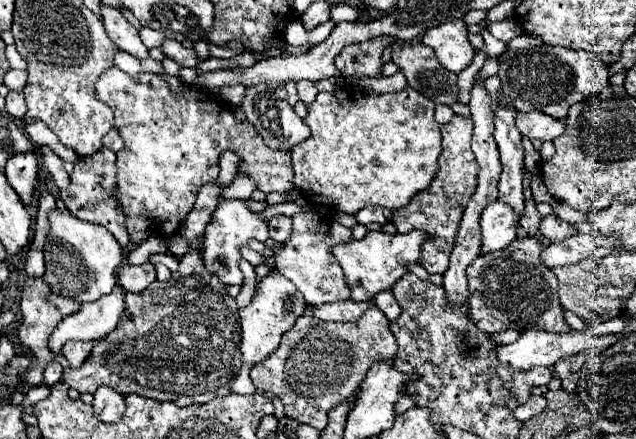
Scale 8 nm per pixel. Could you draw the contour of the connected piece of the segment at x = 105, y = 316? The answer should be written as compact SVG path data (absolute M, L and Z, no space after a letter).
M115 288L111 294L101 296L101 300L81 304L81 310L73 316L67 316L57 324L57 330L49 338L49 348L61 354L61 348L67 340L99 340L101 336L109 334L123 310L125 310L125 292L123 288Z

